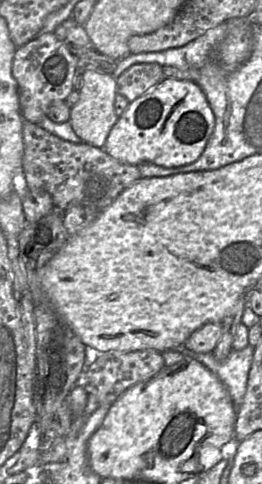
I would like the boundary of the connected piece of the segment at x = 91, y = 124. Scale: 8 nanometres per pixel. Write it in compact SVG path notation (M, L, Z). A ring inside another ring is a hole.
M85 71L82 73L84 84L79 91L80 99L72 107L70 123L76 135L83 143L104 148L106 140L119 119L115 113L115 99L118 94L117 79L112 74L105 74L98 71Z

